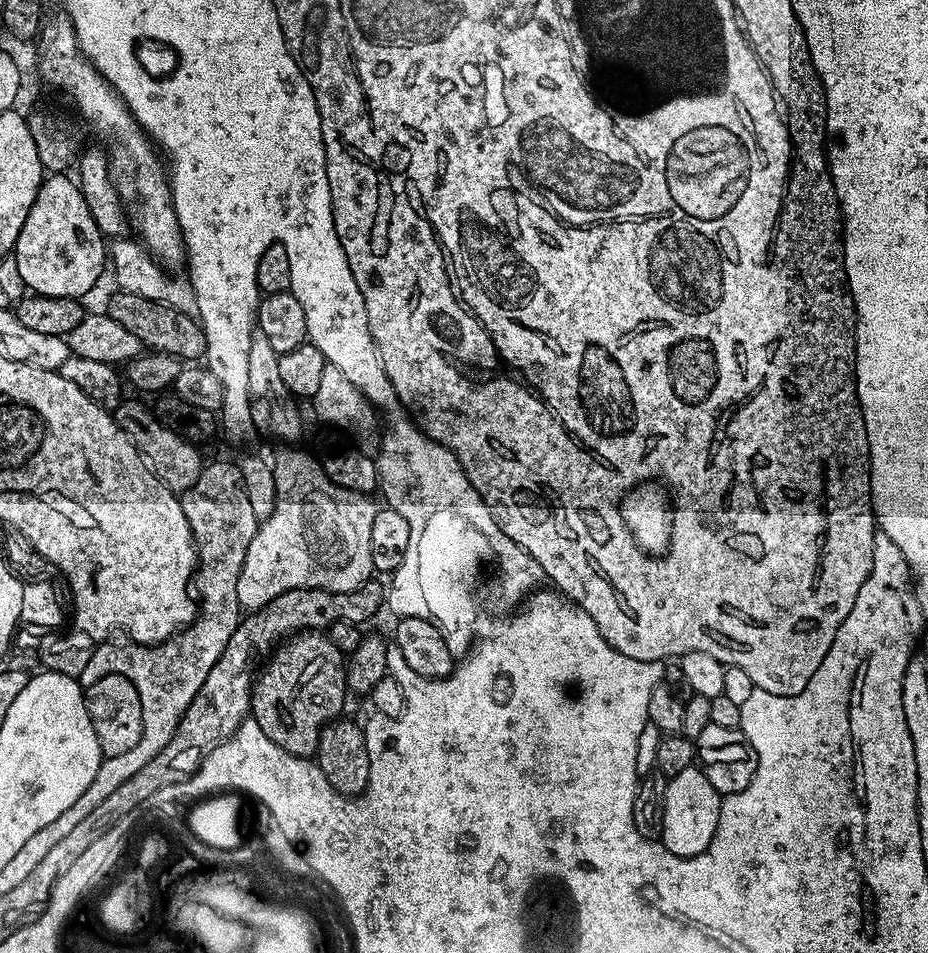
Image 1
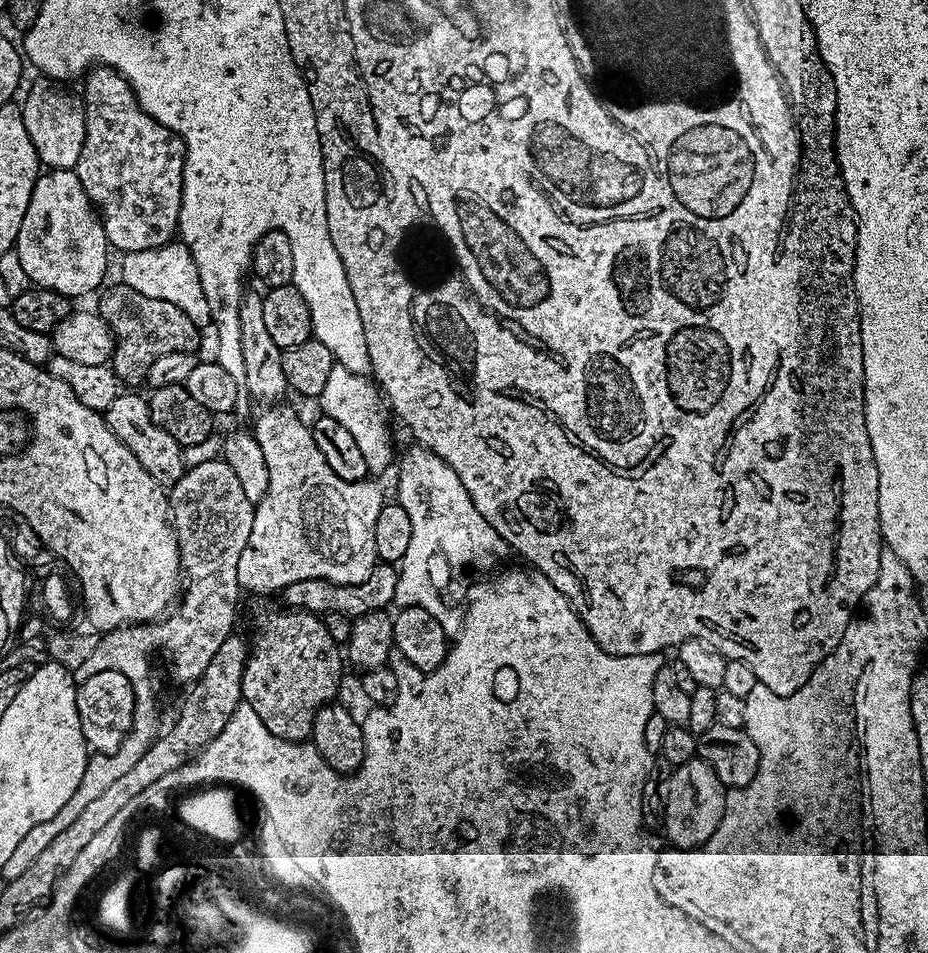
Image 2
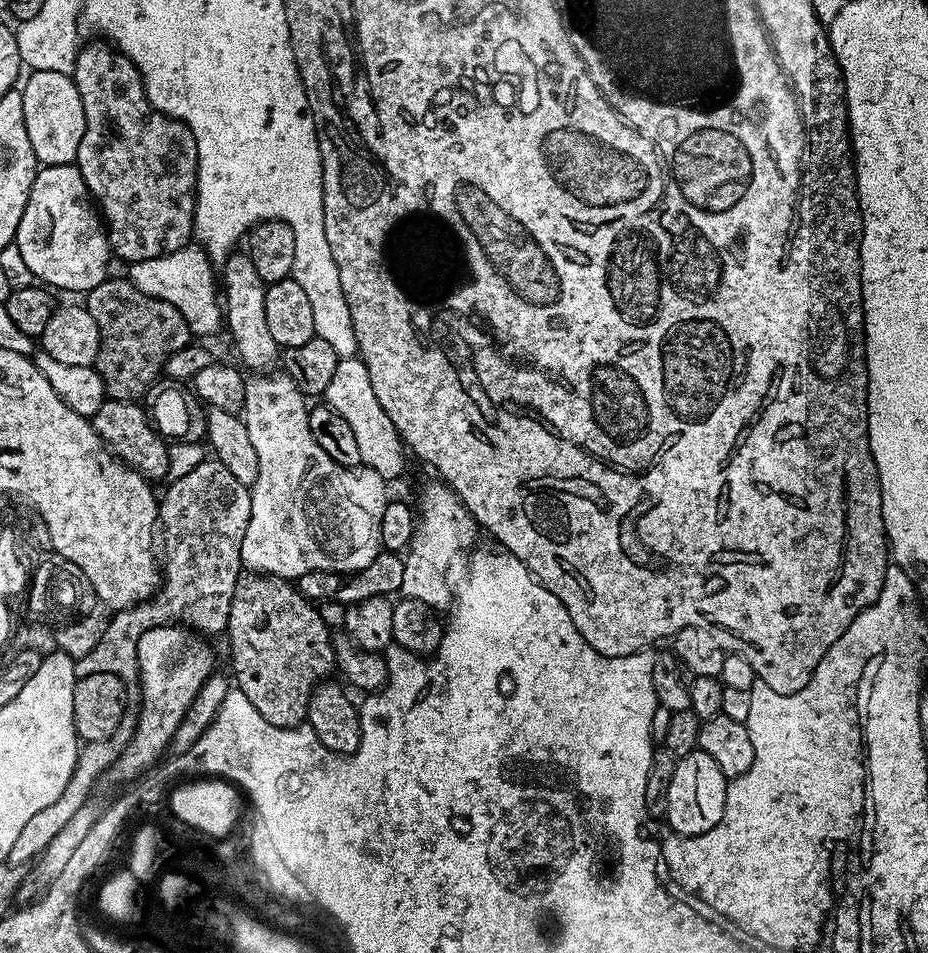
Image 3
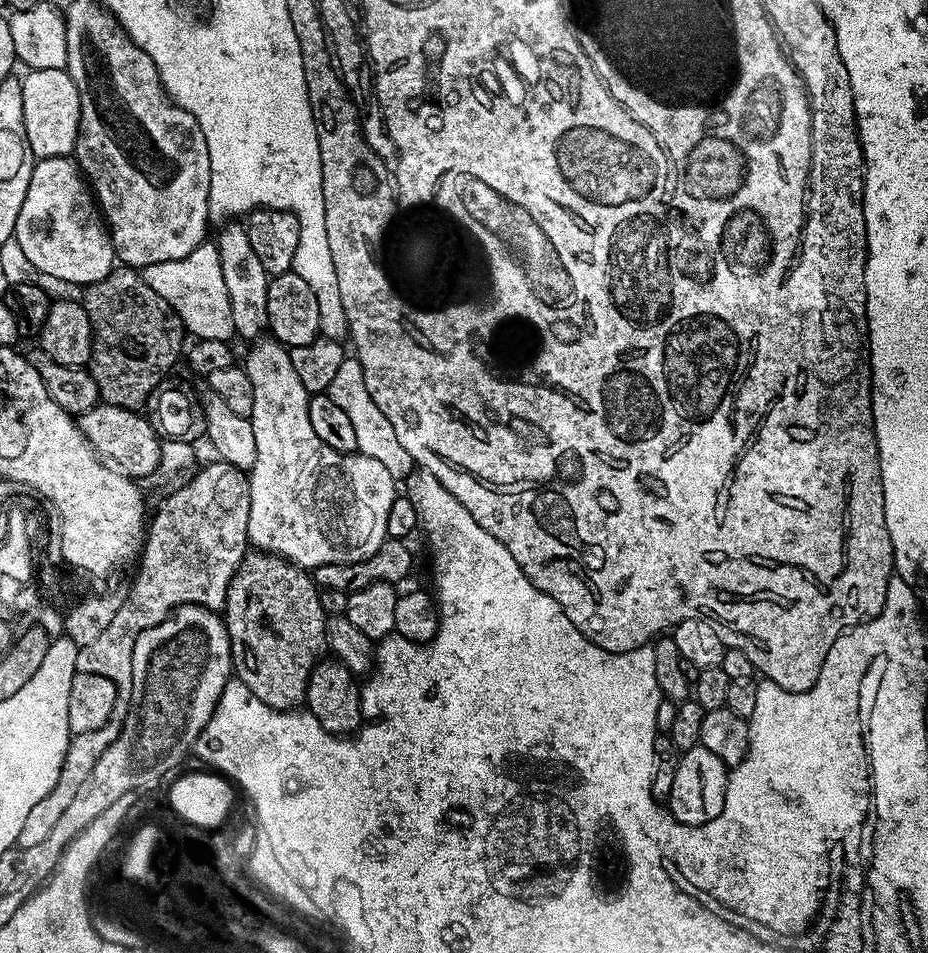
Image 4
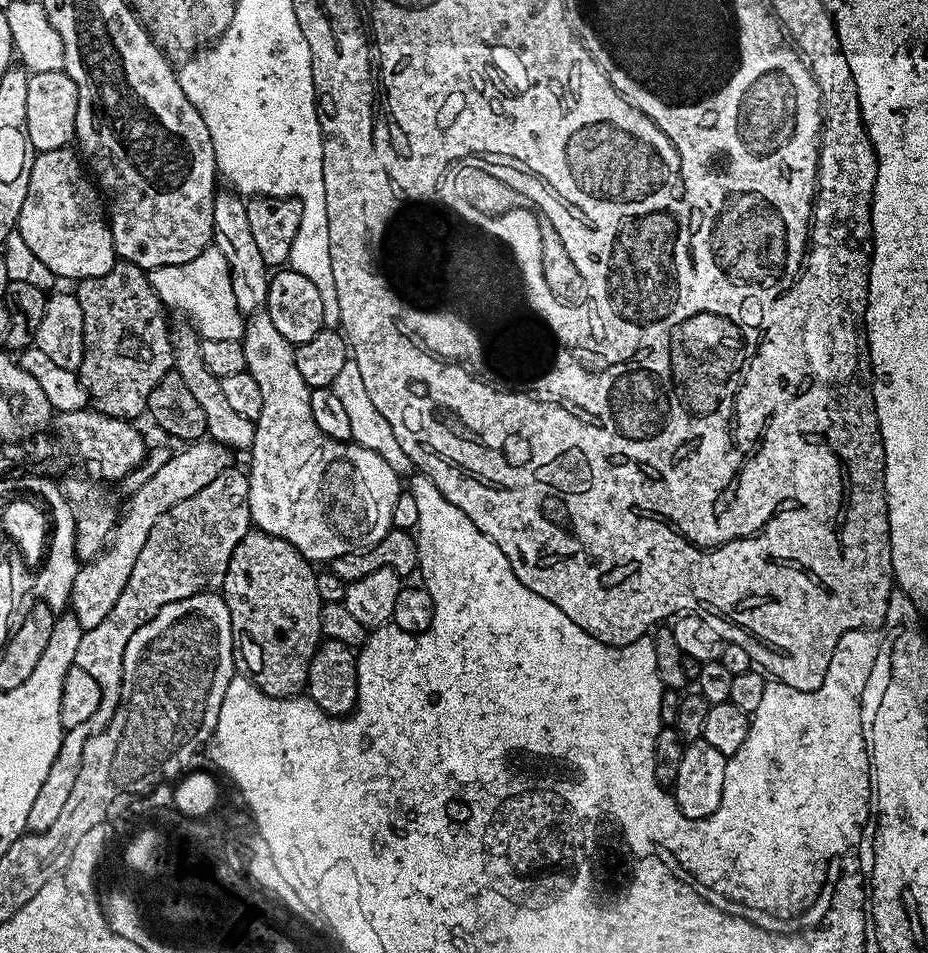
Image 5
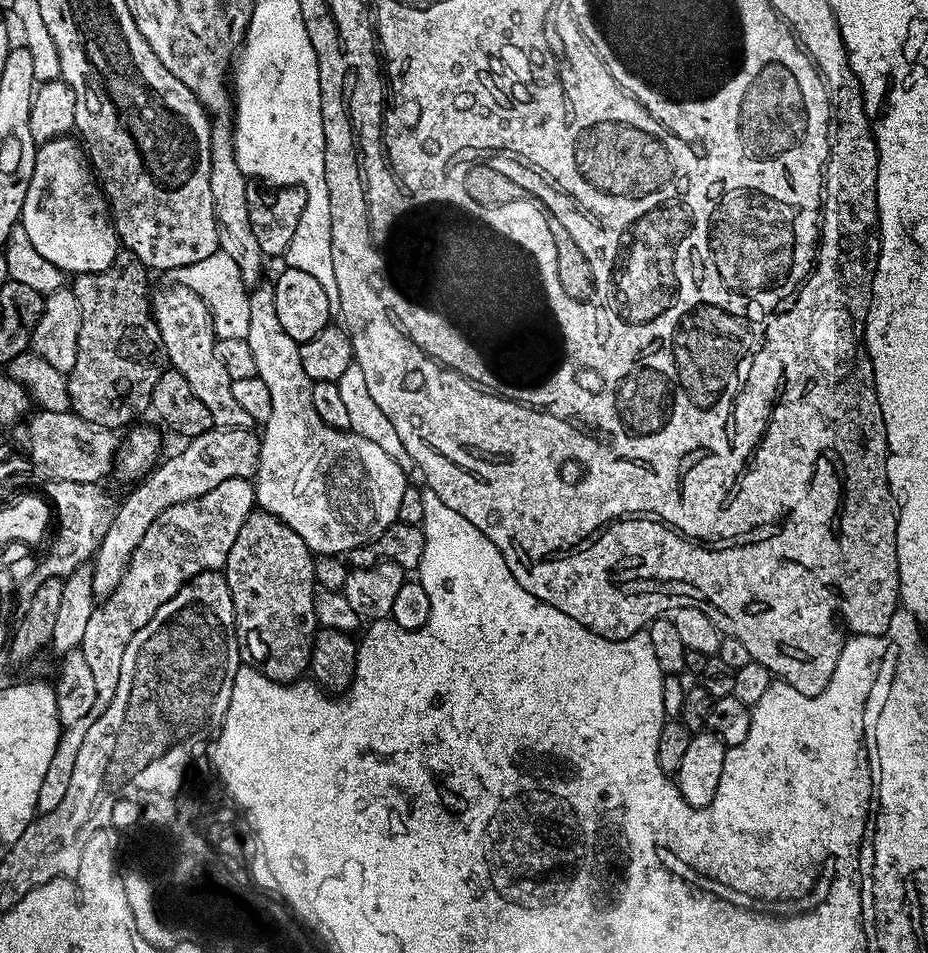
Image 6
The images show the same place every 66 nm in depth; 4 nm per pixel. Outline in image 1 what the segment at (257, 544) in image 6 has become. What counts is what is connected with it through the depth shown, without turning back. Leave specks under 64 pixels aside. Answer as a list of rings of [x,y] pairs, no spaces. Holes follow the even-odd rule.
[[[300,630],[293,640],[285,639],[267,657],[268,665],[255,677],[252,685],[251,719],[258,722],[262,734],[270,738],[282,750],[295,756],[311,757],[318,746],[318,738],[327,724],[341,715],[344,708],[344,696],[349,695],[348,682],[344,678],[346,667],[345,653],[334,646],[327,634],[320,630]]]

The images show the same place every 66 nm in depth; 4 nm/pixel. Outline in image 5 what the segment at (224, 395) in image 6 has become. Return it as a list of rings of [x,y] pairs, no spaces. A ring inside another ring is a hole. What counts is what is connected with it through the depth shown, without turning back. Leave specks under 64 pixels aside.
[[[183,322],[171,329],[172,333],[172,355],[174,357],[174,370],[182,374],[182,382],[186,382],[186,387],[190,389],[190,394],[194,394],[198,406],[202,406],[206,414],[207,435],[218,444],[225,444],[230,450],[236,448],[251,449],[256,433],[256,425],[251,420],[242,418],[242,414],[237,414],[226,402],[226,397],[222,395],[220,380],[202,362],[202,350],[200,349],[201,337],[198,335],[191,323]]]

